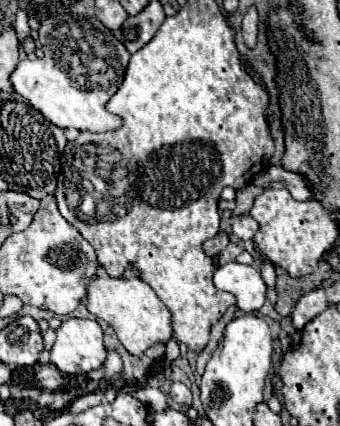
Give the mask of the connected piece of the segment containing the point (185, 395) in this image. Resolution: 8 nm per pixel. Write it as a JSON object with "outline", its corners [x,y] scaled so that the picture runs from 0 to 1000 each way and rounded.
{"outline":[[[512,897],[512,901],[506,901],[500,930],[506,930],[506,939],[524,944],[524,948],[547,948],[547,953],[565,948],[565,920],[559,920],[559,911],[541,906],[535,897]]]}

